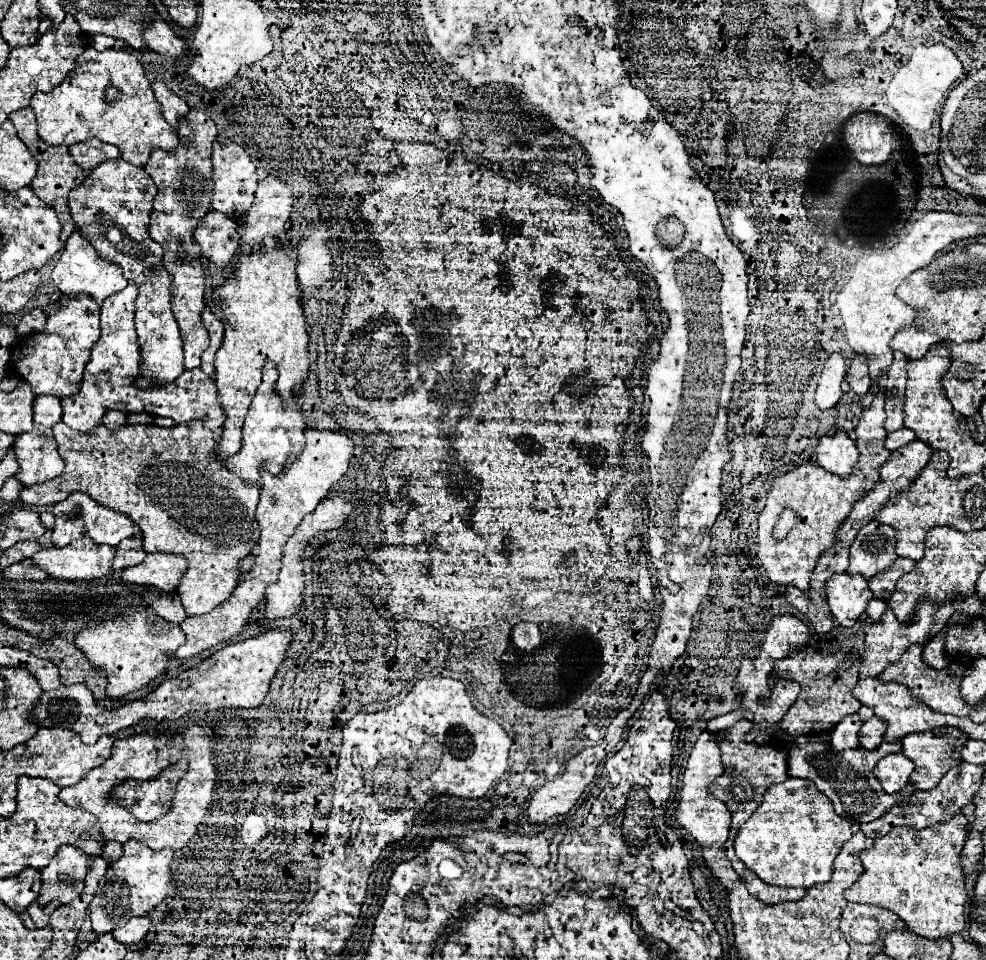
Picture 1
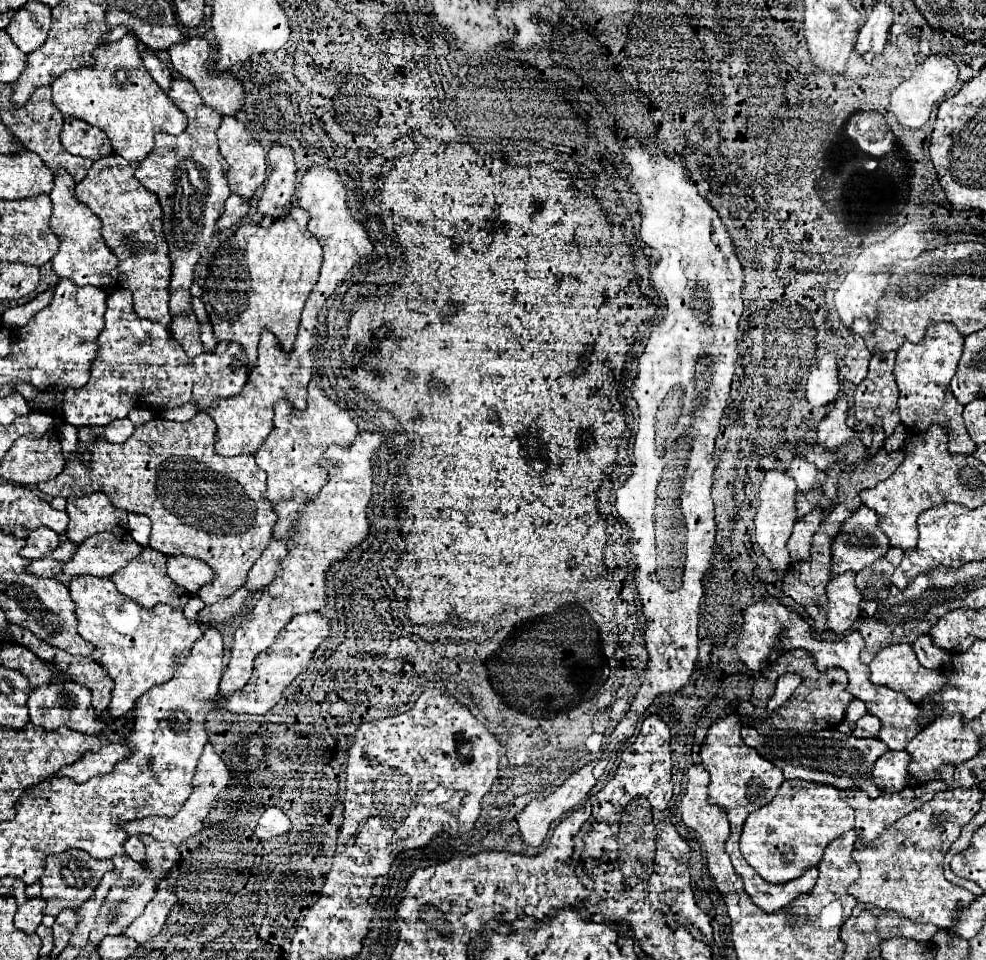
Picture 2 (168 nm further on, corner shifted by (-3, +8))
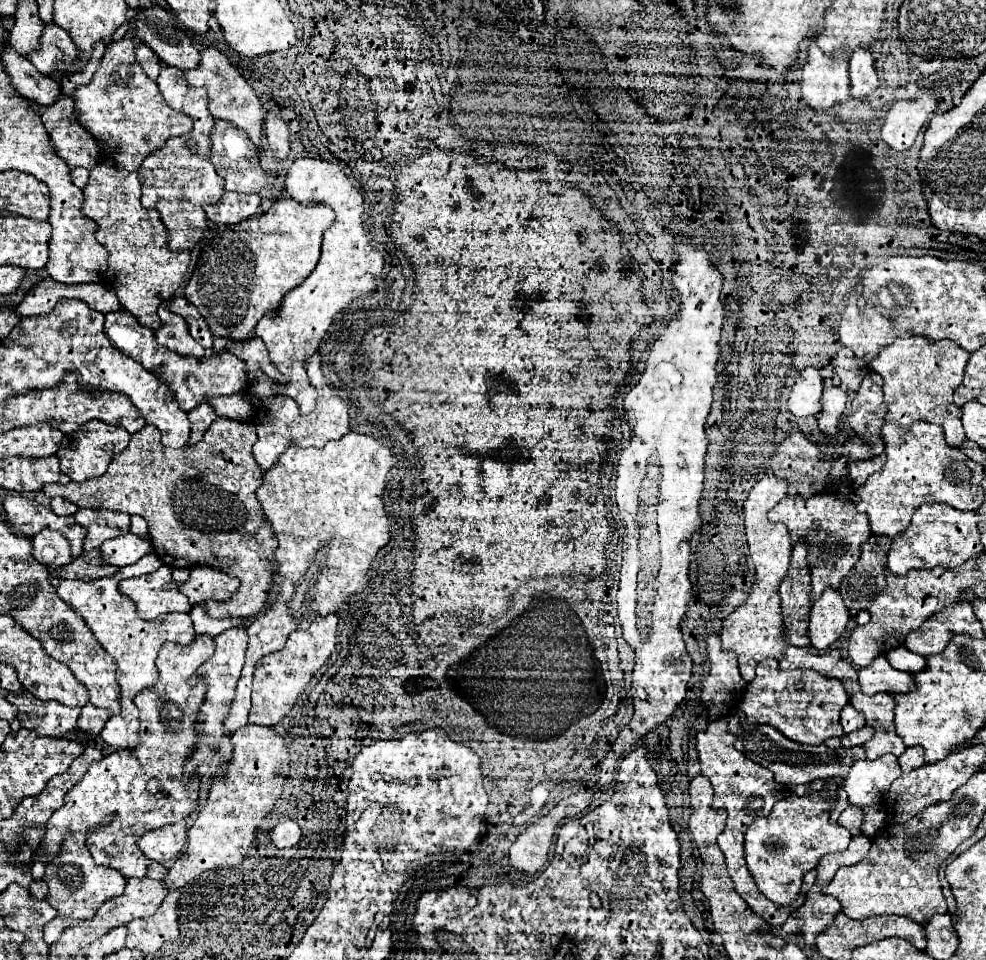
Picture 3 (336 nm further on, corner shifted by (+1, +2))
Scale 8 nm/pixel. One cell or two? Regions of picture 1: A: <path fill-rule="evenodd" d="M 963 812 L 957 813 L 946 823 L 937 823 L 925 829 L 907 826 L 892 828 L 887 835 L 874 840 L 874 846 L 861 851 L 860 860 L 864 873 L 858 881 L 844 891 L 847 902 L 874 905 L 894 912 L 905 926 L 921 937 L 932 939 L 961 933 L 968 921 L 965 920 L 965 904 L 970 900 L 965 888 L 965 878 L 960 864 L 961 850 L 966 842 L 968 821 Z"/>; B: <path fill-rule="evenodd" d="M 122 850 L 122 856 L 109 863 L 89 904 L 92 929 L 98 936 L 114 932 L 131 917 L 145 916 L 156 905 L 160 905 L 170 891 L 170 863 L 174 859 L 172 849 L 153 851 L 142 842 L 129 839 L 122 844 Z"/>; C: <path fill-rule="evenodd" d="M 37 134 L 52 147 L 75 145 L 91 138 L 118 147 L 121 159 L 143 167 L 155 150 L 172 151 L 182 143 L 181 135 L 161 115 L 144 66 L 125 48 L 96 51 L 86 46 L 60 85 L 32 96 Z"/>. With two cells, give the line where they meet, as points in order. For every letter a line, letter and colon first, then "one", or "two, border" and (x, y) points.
A: one
B: one
C: one

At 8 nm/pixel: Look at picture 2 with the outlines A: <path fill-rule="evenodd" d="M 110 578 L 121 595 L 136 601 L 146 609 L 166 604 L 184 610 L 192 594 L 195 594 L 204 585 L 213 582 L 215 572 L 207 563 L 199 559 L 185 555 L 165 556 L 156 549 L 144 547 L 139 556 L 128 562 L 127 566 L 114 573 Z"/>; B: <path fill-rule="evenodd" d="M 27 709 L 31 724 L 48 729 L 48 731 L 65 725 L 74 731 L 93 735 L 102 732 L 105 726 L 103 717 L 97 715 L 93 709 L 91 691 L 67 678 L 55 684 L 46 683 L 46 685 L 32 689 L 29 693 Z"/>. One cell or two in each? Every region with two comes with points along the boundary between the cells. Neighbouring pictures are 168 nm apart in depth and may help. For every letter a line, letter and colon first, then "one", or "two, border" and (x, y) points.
A: two, border (168, 556), (165, 563), (166, 573), (191, 594)
B: one

